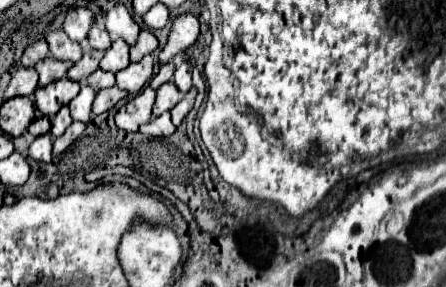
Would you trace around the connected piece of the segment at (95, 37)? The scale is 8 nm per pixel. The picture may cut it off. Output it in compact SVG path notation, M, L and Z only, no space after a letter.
M91 28L91 34L87 36L89 38L89 44L91 44L91 48L95 48L95 50L109 50L111 48L111 38L109 38L109 34L107 34L107 30L101 30L101 28Z

